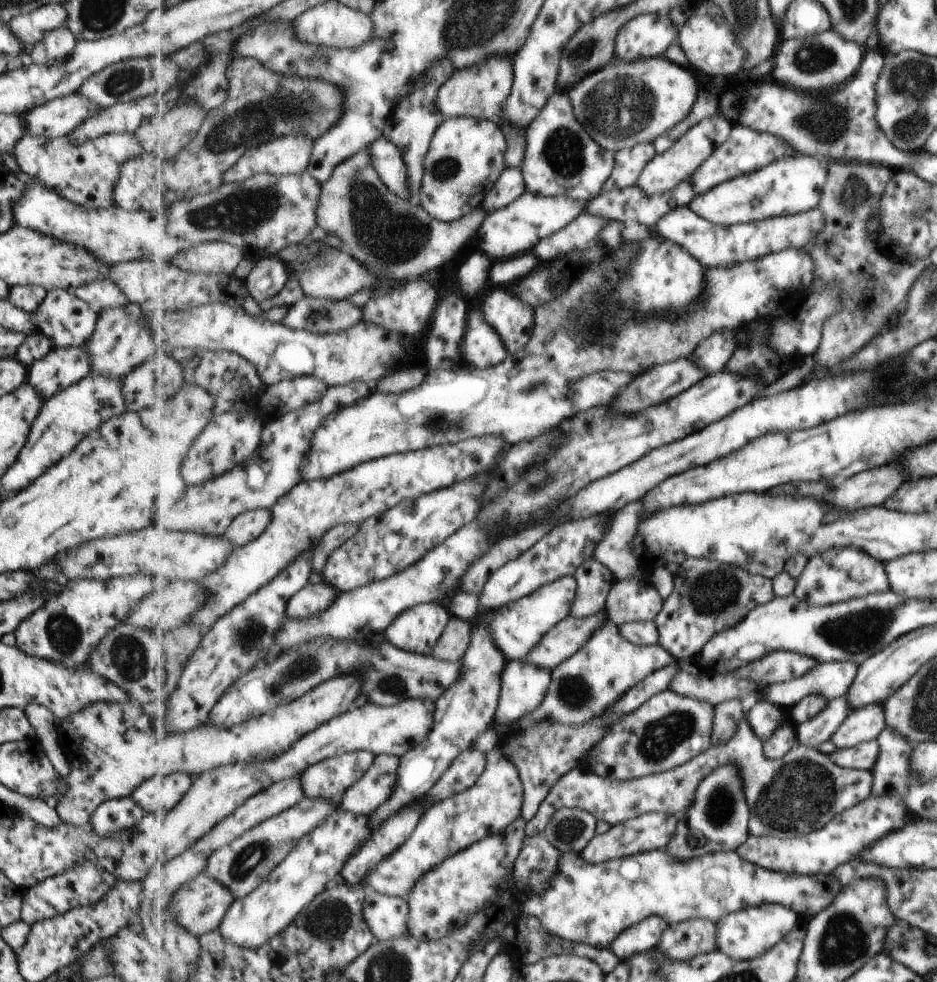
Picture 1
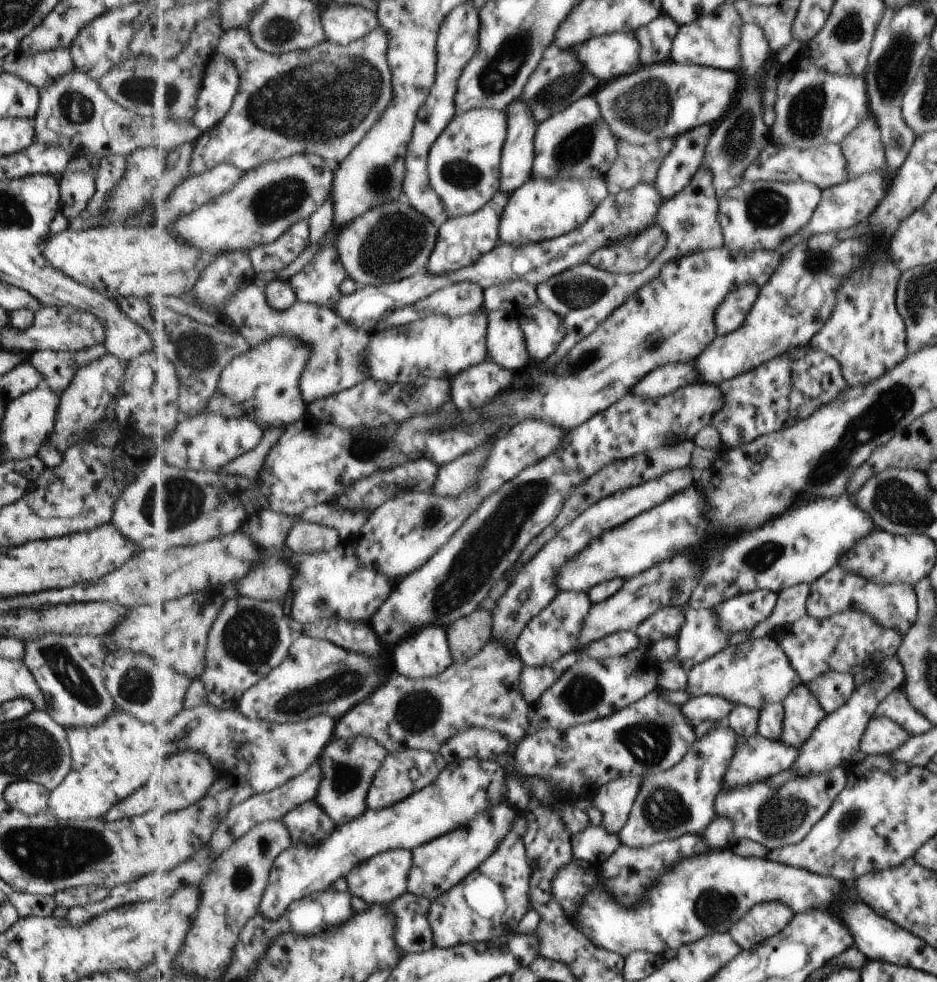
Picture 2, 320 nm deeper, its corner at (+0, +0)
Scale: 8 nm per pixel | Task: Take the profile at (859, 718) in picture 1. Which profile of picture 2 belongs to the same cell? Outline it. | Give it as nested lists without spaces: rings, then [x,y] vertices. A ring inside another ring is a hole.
[[[871,716],[862,734],[860,751],[864,755],[893,753],[910,738],[910,734],[893,719],[885,716]]]

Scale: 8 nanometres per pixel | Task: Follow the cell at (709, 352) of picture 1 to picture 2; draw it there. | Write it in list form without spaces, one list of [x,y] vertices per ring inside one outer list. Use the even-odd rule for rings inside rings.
[[[745,283],[738,288],[739,290],[726,296],[727,302],[719,305],[716,313],[717,334],[719,335],[728,335],[739,330],[760,295],[760,286],[757,283]]]

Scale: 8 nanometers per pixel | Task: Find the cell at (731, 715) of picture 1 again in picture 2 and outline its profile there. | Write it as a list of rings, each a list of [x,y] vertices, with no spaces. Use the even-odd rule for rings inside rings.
[[[718,725],[705,737],[698,738],[678,765],[665,772],[644,777],[629,820],[618,834],[622,844],[641,848],[659,844],[667,839],[679,838],[686,834],[705,833],[718,818],[716,802],[719,793],[723,790],[726,772],[735,754],[737,737],[736,732],[729,725]]]

